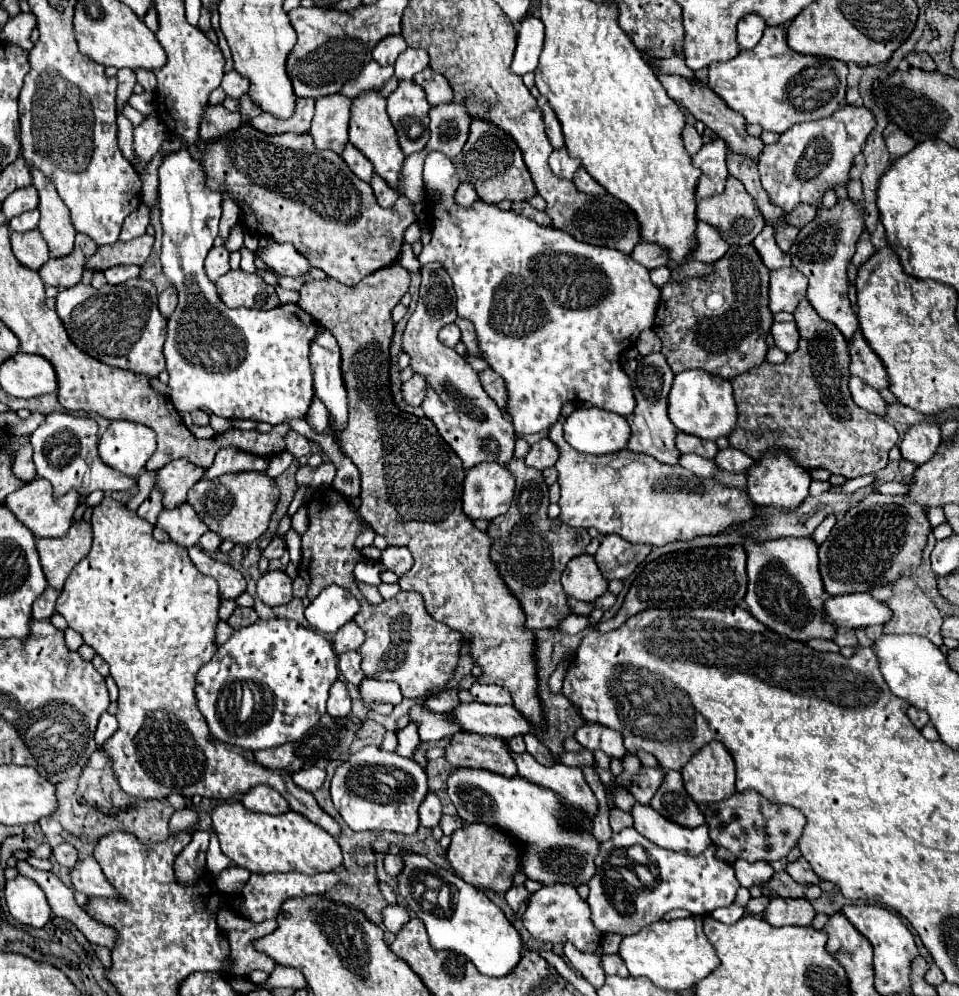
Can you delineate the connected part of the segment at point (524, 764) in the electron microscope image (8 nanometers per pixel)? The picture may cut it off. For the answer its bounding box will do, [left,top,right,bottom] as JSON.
[508,749,598,817]

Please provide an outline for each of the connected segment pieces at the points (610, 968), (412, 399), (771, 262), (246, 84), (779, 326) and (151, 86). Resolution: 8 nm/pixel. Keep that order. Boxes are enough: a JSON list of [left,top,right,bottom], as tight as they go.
[[602,955,628,977],[402,375,426,407],[752,225,790,271],[220,69,250,97],[772,323,800,353],[134,67,156,93]]

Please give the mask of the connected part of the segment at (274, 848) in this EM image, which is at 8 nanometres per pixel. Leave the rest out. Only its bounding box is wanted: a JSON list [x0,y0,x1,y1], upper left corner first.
[212,801,342,875]

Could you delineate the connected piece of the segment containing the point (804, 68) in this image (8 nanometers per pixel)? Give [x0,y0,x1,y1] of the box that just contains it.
[708,27,848,133]

